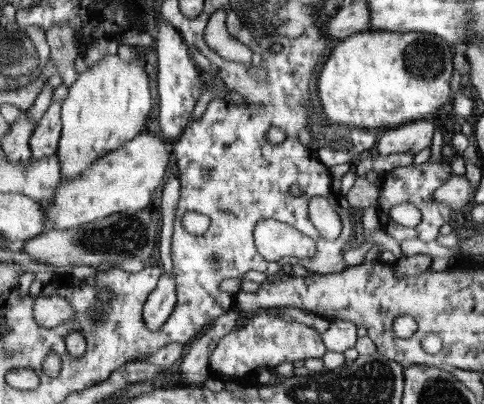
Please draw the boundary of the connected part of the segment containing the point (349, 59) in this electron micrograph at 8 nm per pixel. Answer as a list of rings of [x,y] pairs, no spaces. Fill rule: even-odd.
[[[368,29],[339,41],[320,73],[318,99],[328,123],[352,127],[399,127],[416,119],[427,119],[426,115],[436,113],[442,105],[448,103],[452,55],[448,42],[431,33],[386,33]]]

